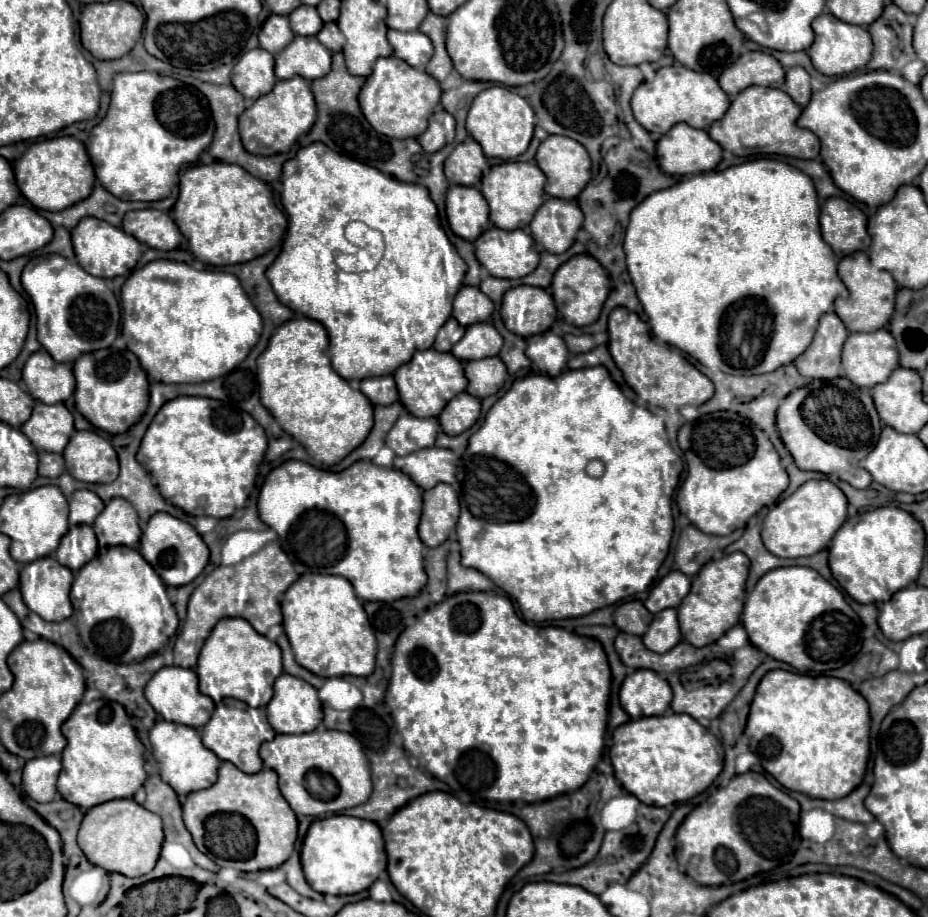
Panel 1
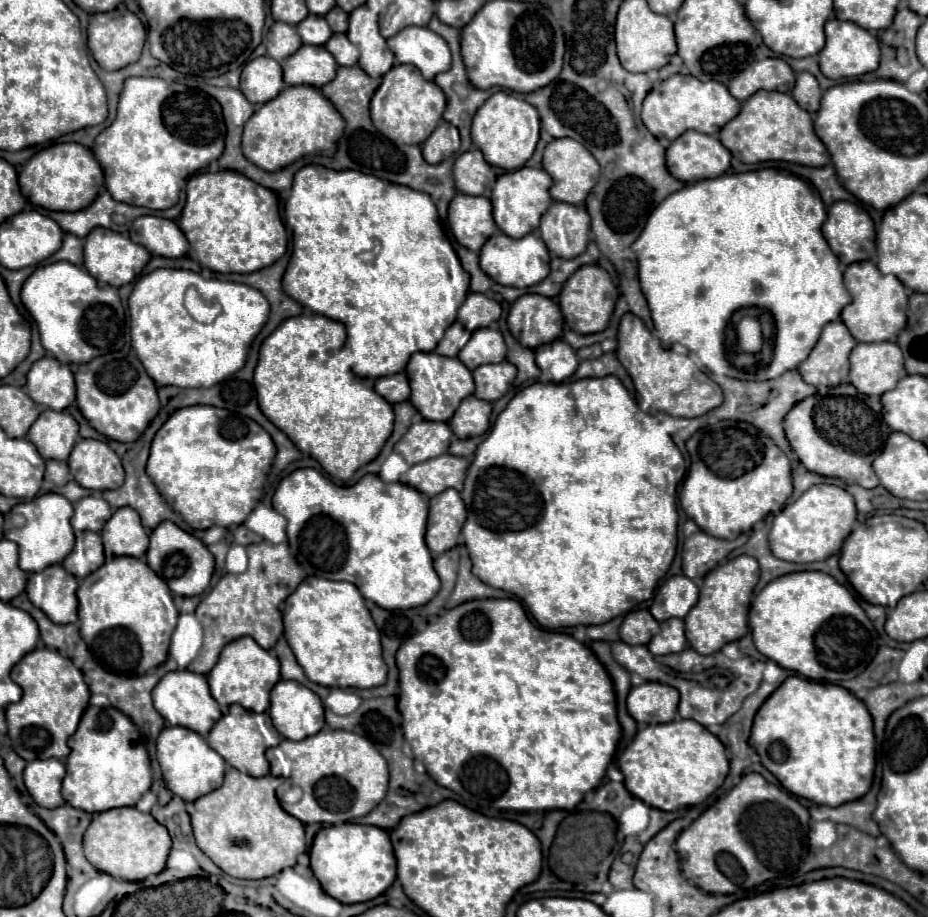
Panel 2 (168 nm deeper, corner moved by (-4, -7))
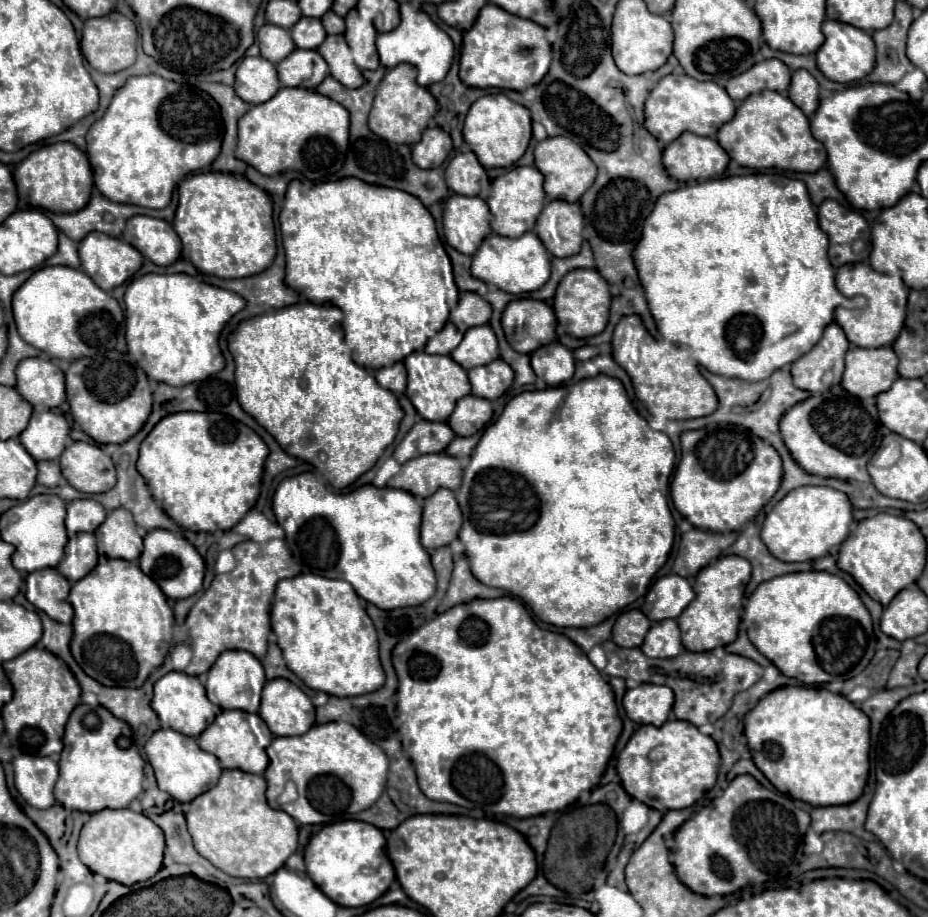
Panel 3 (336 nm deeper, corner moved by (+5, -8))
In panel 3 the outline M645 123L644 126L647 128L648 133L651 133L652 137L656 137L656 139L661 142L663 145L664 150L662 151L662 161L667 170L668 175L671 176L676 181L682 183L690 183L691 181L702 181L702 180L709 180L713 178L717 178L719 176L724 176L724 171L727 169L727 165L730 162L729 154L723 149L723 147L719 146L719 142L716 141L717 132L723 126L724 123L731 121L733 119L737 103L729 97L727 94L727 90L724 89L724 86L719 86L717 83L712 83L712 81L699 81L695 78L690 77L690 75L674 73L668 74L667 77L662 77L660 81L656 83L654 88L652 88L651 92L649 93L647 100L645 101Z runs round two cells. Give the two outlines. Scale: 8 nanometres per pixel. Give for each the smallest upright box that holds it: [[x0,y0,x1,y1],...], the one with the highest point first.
[[644,73,737,146],[662,132,730,183]]

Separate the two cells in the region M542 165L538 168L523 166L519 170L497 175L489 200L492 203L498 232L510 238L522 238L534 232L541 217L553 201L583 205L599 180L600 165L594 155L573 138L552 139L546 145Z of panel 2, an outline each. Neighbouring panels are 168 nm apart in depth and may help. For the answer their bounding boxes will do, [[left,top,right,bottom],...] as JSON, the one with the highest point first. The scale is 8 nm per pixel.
[[541,138,600,205],[489,165,553,239]]

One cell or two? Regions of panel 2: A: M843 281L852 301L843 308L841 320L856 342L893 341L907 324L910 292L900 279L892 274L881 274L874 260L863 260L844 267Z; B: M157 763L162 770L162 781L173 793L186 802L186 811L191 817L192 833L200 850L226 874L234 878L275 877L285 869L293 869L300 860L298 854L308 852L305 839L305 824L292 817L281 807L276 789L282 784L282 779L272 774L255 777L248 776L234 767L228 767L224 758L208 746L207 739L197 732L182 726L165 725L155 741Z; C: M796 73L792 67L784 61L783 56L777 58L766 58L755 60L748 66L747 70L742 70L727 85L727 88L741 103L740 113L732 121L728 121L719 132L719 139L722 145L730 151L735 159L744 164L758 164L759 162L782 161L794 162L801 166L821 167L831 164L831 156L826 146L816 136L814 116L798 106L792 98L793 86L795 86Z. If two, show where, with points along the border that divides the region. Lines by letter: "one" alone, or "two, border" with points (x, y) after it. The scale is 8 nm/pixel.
A: one
B: two, border (228, 767), (218, 787), (186, 803)
C: two, border (790, 93), (758, 89), (741, 103)

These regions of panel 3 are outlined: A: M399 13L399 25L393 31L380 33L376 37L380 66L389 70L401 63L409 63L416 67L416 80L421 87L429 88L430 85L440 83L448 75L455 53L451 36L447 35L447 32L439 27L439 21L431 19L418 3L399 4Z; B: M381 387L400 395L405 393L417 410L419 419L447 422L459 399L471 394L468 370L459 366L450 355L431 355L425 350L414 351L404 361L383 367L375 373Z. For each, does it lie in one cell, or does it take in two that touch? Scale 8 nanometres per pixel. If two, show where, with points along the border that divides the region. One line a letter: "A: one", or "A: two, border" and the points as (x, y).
A: one
B: two, border (404, 361), (407, 378), (405, 392)

